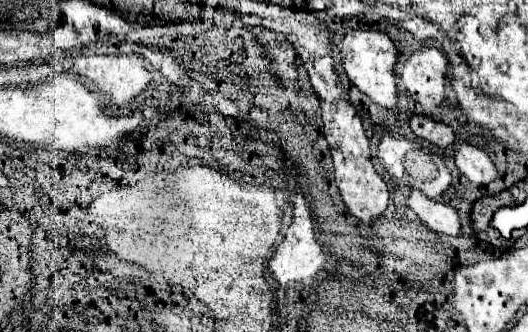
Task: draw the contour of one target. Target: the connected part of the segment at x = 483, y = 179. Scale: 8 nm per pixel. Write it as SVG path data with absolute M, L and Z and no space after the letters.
M460 143L454 153L454 161L460 173L476 185L488 185L496 177L496 167L490 157L472 143Z

